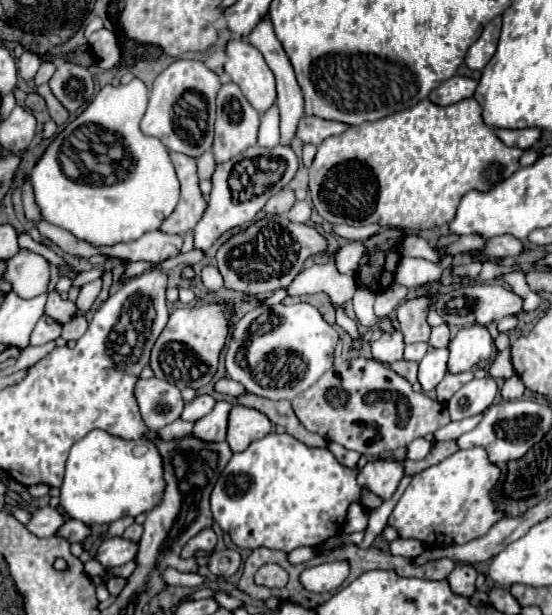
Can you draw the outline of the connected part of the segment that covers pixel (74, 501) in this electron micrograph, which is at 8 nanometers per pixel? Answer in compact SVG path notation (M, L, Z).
M92 430L80 442L76 442L66 460L64 482L60 486L60 508L68 518L90 524L112 524L122 516L138 516L142 512L150 512L164 492L164 476L162 476L162 458L156 446L146 440L124 440L114 438L106 430Z

